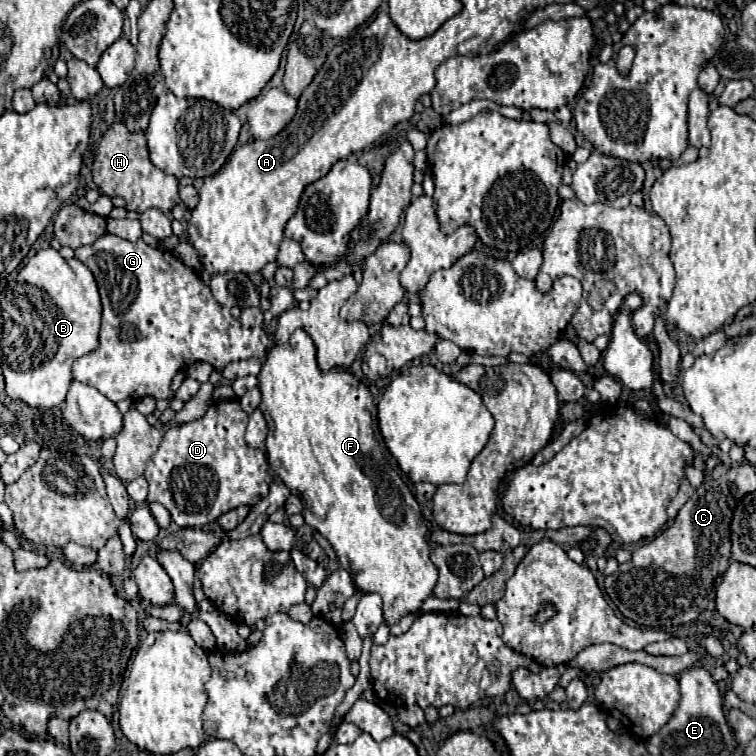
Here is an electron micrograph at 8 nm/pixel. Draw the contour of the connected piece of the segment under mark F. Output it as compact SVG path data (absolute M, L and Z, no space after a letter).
M297 329L289 343L275 345L269 351L259 373L259 389L263 395L259 409L269 425L269 465L289 487L289 491L299 495L305 503L305 523L317 529L331 543L341 567L351 575L359 591L381 595L383 619L389 627L399 623L401 617L417 613L423 601L433 593L439 573L429 559L431 547L427 543L427 527L419 503L403 483L401 475L397 475L397 471L387 463L379 443L373 437L373 397L369 389L349 371L319 371L313 339L303 329Z

